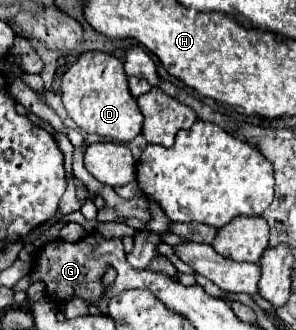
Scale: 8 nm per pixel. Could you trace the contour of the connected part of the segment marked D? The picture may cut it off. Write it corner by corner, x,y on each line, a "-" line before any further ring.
84,52
62,76
62,102
70,118
84,132
132,142
142,132
142,112
128,90
128,76
122,62
106,52

